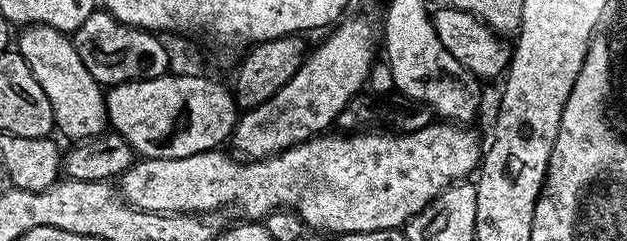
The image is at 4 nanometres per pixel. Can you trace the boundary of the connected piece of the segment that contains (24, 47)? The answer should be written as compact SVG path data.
M28 25L17 37L17 52L29 63L29 71L41 83L41 91L49 95L53 107L55 129L70 139L86 139L100 136L108 128L107 99L104 86L89 75L89 67L81 63L74 40L68 34L48 25Z

